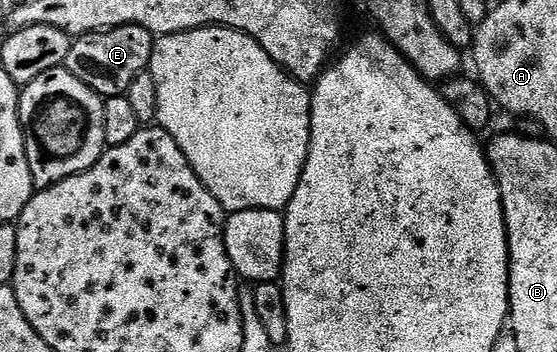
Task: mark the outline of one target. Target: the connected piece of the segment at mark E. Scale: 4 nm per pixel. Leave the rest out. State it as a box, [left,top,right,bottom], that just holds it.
[65,27,155,97]

